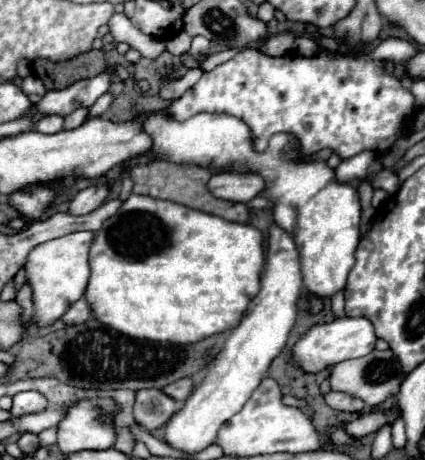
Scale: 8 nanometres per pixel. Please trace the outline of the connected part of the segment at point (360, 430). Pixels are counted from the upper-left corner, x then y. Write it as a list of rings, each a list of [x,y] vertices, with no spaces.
[[[392,407],[388,413],[370,413],[370,415],[362,415],[362,417],[358,417],[356,421],[350,421],[350,423],[346,425],[346,433],[352,435],[352,437],[370,435],[370,433],[378,431],[382,425],[392,423],[398,415],[400,415],[400,413],[398,413],[396,407]]]

